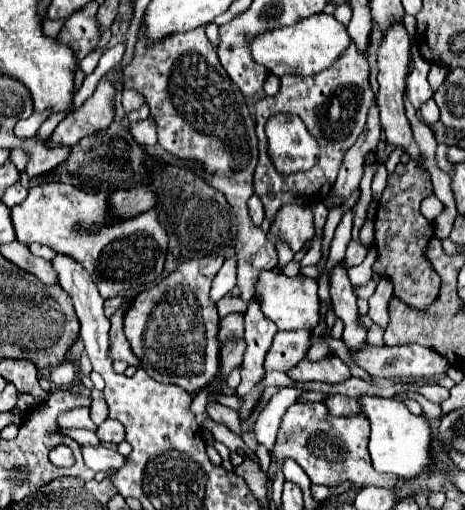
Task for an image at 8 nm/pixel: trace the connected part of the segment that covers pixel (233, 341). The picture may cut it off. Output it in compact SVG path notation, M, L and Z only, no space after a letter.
M230 313L220 319L220 375L204 387L208 395L220 395L214 387L224 385L226 377L242 367L242 357L246 353L246 339L244 339L244 313Z

